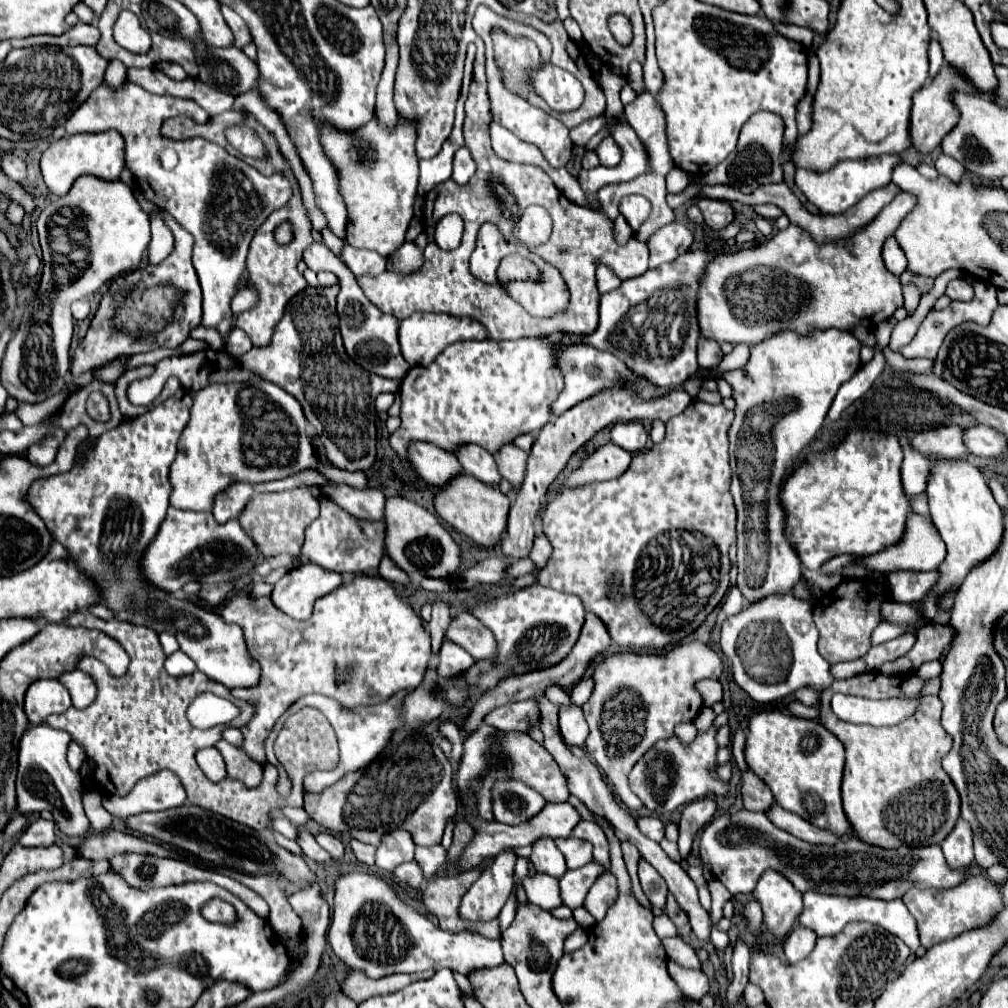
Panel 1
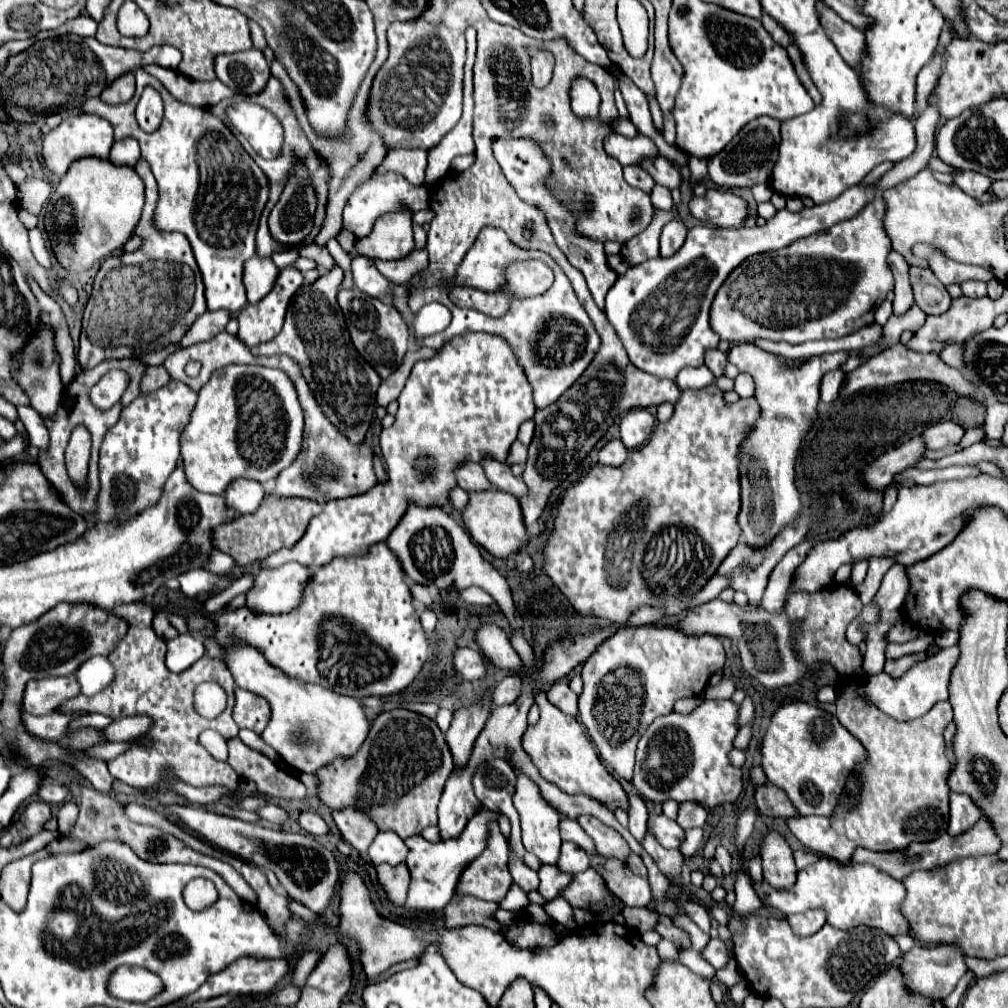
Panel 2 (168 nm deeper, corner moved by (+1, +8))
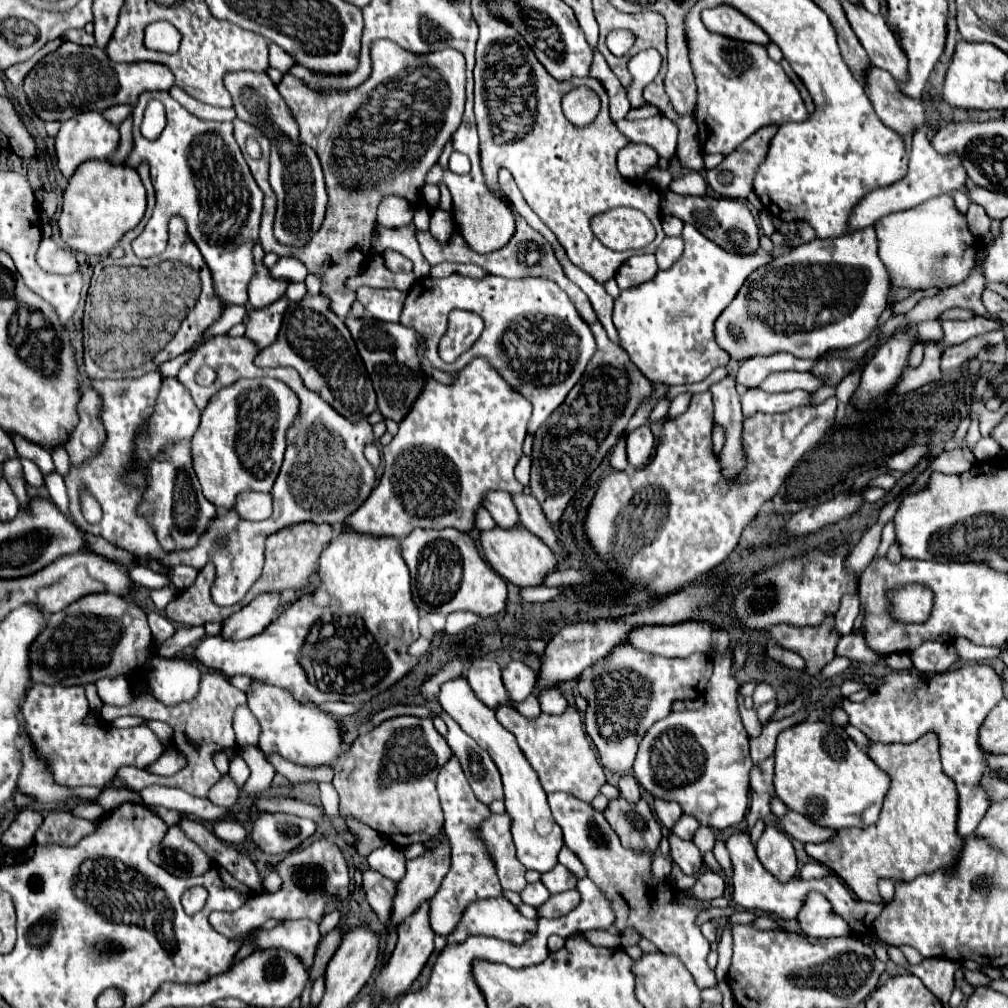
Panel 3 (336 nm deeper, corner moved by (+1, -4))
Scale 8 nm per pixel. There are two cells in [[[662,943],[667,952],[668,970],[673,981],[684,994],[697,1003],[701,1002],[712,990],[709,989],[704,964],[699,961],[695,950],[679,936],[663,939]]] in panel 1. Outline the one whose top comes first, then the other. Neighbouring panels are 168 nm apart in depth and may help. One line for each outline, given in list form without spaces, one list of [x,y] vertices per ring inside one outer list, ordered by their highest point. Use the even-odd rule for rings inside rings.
[[[679,936],[669,937],[662,940],[663,948],[667,952],[668,960],[677,962],[677,964],[685,967],[685,969],[702,970],[702,964],[695,950],[689,943],[679,938]]]
[[[668,960],[668,970],[679,989],[684,994],[687,994],[688,997],[696,1000],[697,1003],[701,1002],[703,997],[712,993],[712,990],[709,989],[709,981],[707,981],[705,969],[685,969],[677,962]]]

